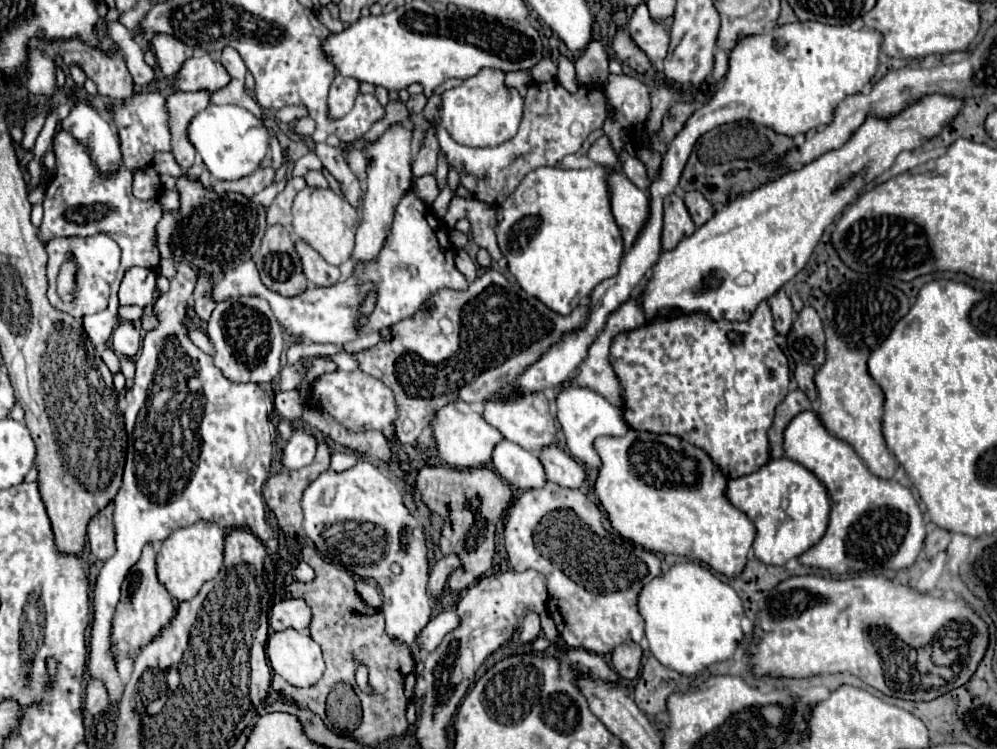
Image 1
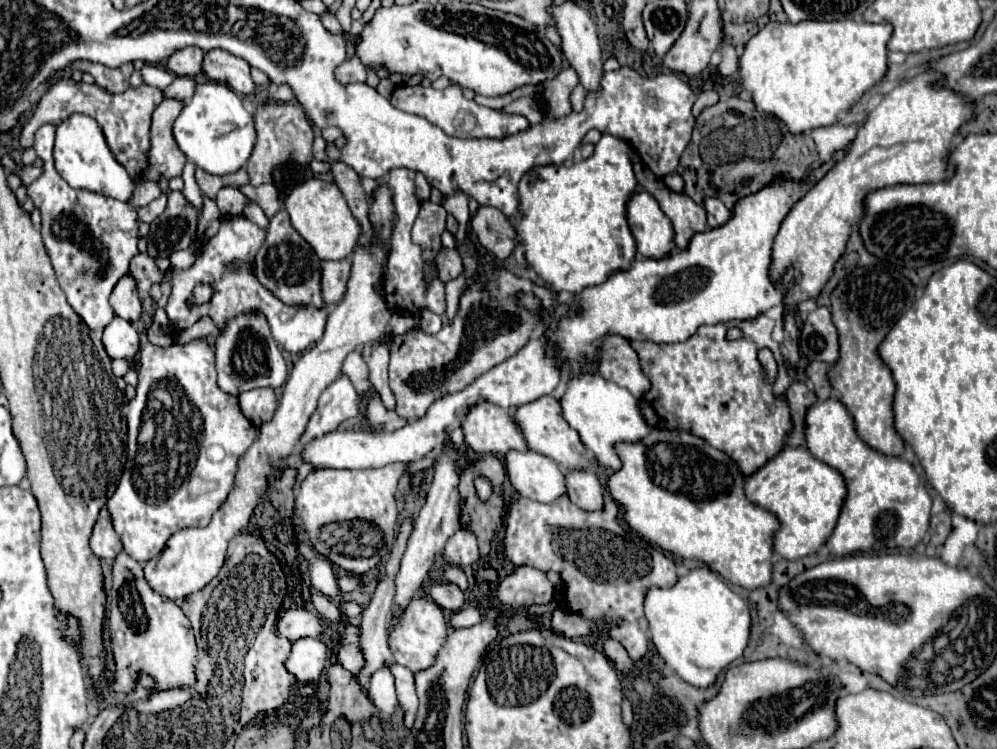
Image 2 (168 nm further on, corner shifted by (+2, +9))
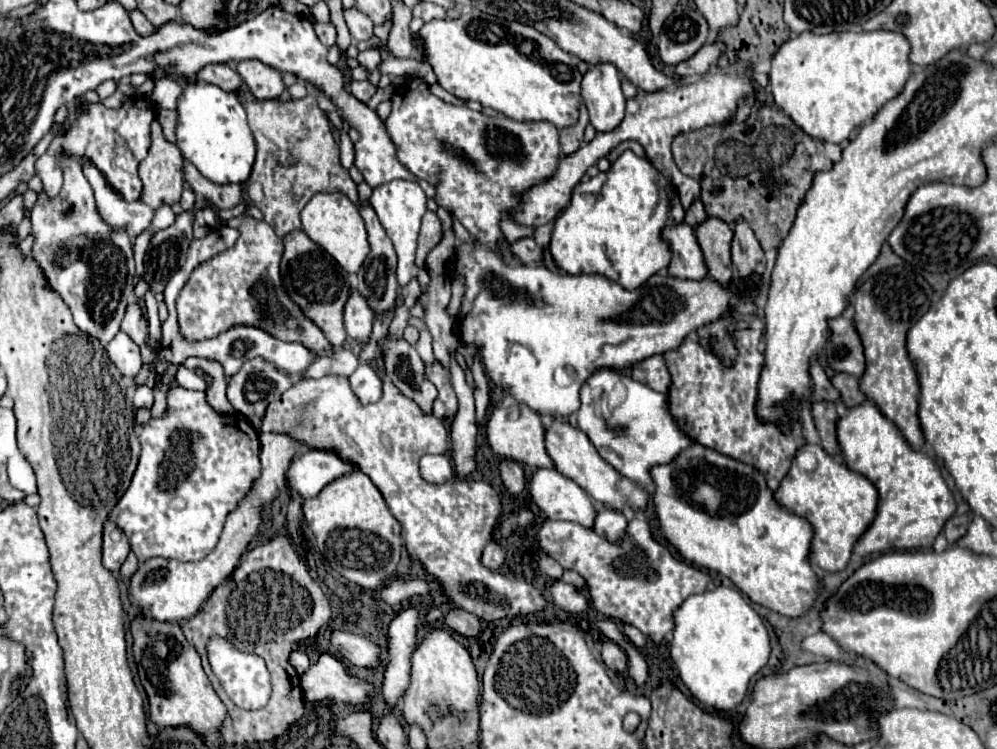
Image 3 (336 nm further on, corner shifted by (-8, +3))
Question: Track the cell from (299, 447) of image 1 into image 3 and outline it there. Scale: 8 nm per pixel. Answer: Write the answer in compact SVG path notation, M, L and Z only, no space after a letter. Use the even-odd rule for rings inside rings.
M360 363L348 379L362 403L376 403L382 397L382 375L370 363Z

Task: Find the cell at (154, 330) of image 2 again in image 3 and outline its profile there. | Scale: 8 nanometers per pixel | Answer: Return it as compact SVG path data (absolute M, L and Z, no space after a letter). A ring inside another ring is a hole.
M180 367L178 369L178 377L176 377L176 383L184 389L204 389L206 387L206 381L196 375L194 371L188 371L186 367Z

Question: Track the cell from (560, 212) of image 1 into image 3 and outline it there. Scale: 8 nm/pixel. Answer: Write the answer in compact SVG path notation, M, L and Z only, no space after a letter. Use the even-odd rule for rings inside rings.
M624 151L614 163L608 173L598 173L596 177L582 181L576 185L572 193L570 205L562 211L554 225L550 253L560 269L570 275L606 275L608 279L618 281L618 265L610 259L624 259L626 261L626 289L636 289L660 269L666 269L670 263L670 243L662 237L662 229L668 225L670 205L674 199L674 191L670 181L660 175L646 157L638 157L632 151Z

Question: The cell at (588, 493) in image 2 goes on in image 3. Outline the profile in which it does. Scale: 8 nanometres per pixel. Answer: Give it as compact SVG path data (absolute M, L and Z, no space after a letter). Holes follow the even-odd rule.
M600 507L598 515L596 515L596 521L594 521L594 531L600 537L608 539L610 543L618 543L626 535L626 525L628 525L628 521L622 513Z

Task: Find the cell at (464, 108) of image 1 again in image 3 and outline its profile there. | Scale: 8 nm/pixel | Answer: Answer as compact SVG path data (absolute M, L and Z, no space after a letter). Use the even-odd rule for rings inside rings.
M410 77L394 93L392 113L386 119L386 131L396 147L398 161L418 179L432 183L436 187L436 203L446 207L448 213L458 219L478 243L488 247L494 247L504 239L500 221L514 219L520 197L534 185L554 177L560 161L558 129L552 123L520 123L502 115L486 117L464 105L444 103L430 93L430 87L422 77ZM446 145L452 145L458 153L444 149Z

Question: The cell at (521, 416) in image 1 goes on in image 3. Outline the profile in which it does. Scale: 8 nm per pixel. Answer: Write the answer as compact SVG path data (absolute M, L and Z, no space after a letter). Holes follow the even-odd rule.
M554 419L552 425L546 429L546 449L548 449L548 455L554 459L556 469L562 475L570 477L574 483L578 483L598 505L604 505L612 511L622 511L624 507L630 507L632 511L644 511L648 507L650 495L630 479L618 475L618 471L614 471L614 467L610 467L598 455L590 439L580 429L570 427L566 421Z

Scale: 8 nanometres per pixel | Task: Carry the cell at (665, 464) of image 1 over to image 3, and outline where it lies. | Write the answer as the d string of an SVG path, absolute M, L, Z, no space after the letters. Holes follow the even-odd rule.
M694 443L690 449L682 451L674 463L654 467L652 477L656 483L652 501L660 519L660 529L686 561L728 577L754 603L764 605L784 617L800 617L816 603L822 577L808 561L814 529L804 517L780 507L758 469Z

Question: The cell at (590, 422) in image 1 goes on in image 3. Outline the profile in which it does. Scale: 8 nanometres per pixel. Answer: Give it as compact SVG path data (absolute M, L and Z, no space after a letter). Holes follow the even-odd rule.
M598 369L582 385L578 427L588 435L606 463L644 487L652 485L652 467L672 463L694 443L672 417L666 393L658 393L646 383L614 369Z

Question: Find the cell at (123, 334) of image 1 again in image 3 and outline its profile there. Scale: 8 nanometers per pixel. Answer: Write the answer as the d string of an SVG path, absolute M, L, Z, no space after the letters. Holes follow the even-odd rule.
M122 331L106 345L106 353L108 353L110 361L118 367L118 371L128 379L136 377L136 373L142 367L138 345Z

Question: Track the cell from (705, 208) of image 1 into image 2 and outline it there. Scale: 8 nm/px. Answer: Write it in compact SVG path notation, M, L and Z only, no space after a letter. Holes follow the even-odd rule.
M708 197L704 199L704 209L708 213L708 227L720 227L724 225L724 221L728 221L730 211L724 207L724 203L716 197Z

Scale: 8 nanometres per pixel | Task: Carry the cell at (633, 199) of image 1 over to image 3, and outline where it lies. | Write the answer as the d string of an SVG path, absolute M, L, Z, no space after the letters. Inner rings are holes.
M686 223L670 225L666 227L666 239L670 239L672 245L672 261L668 273L676 279L706 279L708 267L704 263L704 255L694 235L694 229Z

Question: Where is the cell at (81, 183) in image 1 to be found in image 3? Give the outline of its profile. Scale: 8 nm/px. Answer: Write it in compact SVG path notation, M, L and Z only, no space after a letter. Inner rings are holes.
M60 157L62 171L64 171L64 187L58 195L58 199L46 199L46 193L38 195L36 207L32 209L32 235L34 245L30 251L30 257L36 261L36 265L42 269L48 289L56 291L62 301L72 311L74 323L78 329L94 339L98 339L102 345L110 343L114 335L120 331L120 323L124 317L126 307L134 299L134 257L130 247L130 237L122 235L122 231L114 231L112 227L106 227L102 219L98 219L98 209L94 201L92 187L88 179L82 173L82 163L77 157Z

